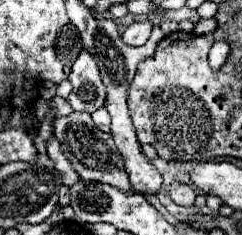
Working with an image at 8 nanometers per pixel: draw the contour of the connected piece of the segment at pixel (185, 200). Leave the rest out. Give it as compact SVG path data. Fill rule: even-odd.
M173 181L169 185L169 195L177 205L183 205L183 207L191 207L195 203L195 191L181 181Z

